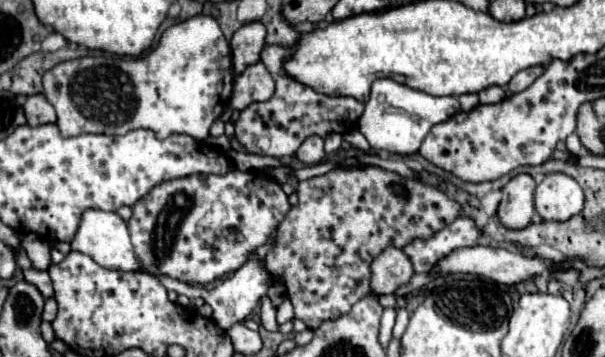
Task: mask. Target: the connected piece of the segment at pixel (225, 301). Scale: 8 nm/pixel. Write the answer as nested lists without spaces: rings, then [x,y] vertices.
[[[252,255],[232,277],[224,279],[220,285],[216,285],[214,289],[204,289],[204,301],[214,309],[212,319],[216,321],[216,325],[224,331],[228,331],[232,325],[244,321],[252,309],[260,303],[260,299],[266,295],[268,287],[272,283],[270,273],[264,267],[264,261],[260,261],[256,255]]]

